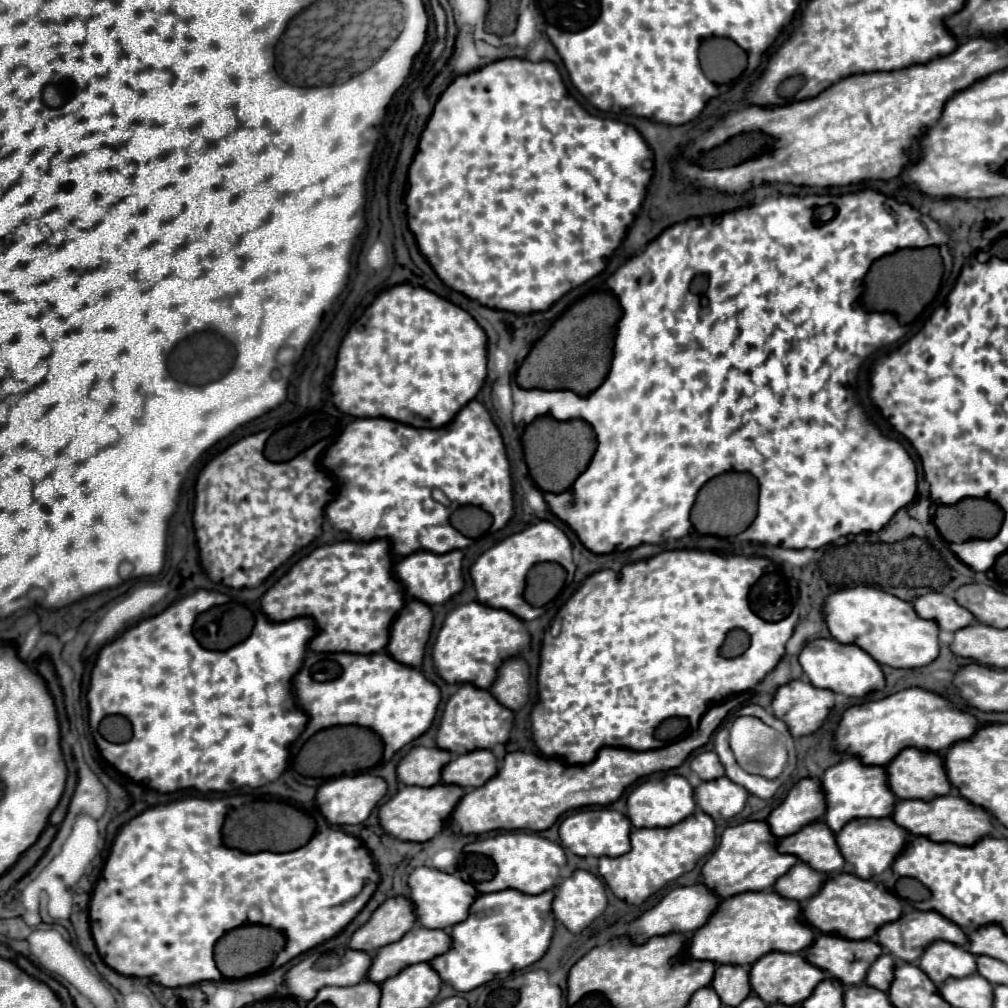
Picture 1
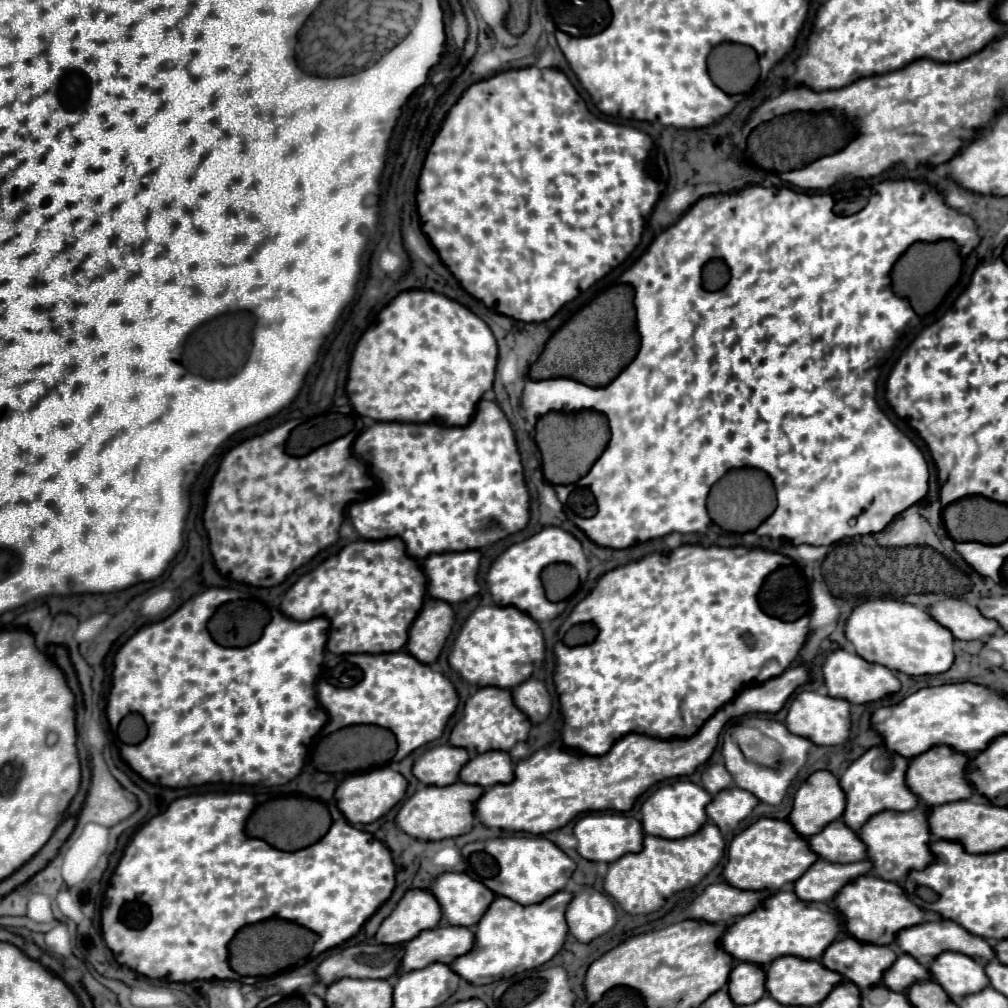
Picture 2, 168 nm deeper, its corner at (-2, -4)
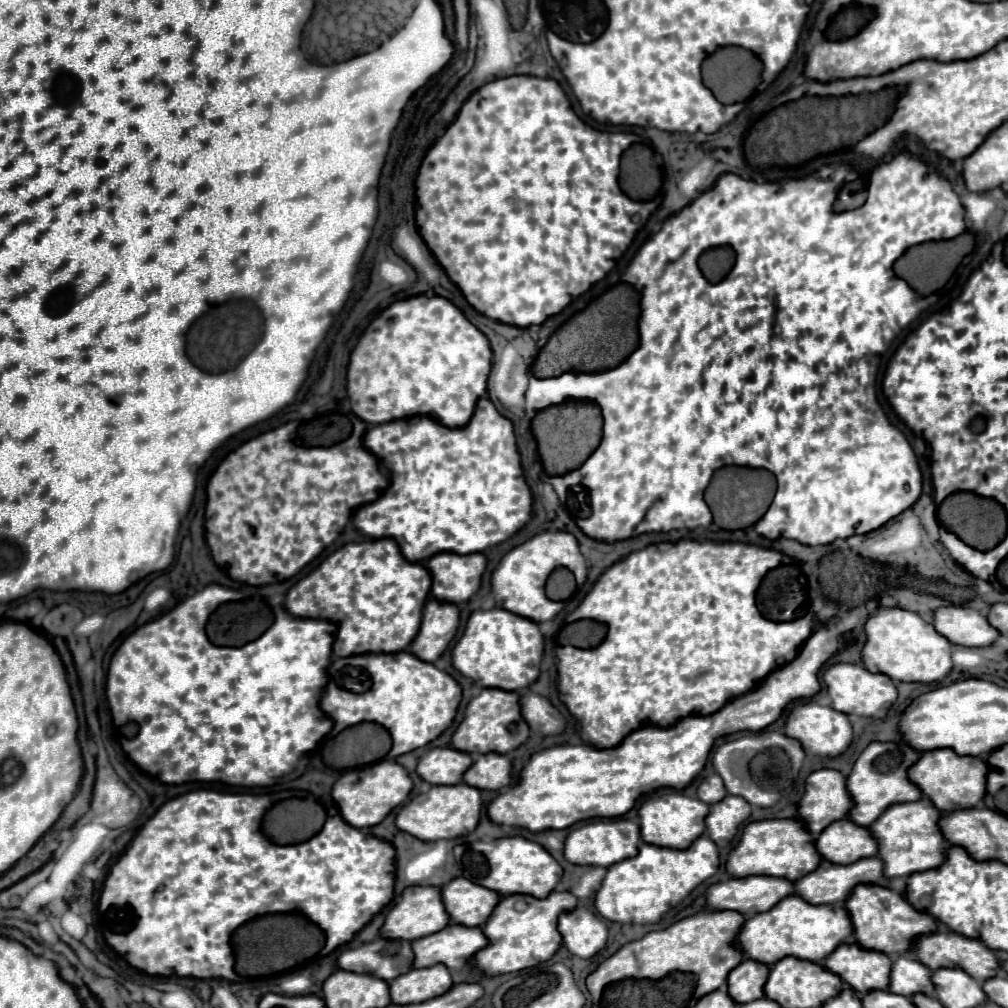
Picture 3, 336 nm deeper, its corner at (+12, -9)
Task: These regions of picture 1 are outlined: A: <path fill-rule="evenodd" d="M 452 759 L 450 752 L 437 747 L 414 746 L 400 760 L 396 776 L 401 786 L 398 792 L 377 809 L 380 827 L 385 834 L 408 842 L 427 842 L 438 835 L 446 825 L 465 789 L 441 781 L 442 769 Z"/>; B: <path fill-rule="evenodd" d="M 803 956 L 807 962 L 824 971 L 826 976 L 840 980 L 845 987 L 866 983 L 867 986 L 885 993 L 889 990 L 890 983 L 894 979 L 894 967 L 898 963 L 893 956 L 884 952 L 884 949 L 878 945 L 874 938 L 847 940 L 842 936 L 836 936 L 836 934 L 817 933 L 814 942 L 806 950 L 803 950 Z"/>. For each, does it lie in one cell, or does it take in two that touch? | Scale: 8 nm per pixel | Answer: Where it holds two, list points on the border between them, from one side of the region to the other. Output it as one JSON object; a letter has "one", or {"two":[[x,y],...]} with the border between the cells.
{"A":{"two":[[441,781],[428,786],[413,784],[403,784],[401,786]]},"B":{"two":[[884,952],[867,968],[864,982]]}}

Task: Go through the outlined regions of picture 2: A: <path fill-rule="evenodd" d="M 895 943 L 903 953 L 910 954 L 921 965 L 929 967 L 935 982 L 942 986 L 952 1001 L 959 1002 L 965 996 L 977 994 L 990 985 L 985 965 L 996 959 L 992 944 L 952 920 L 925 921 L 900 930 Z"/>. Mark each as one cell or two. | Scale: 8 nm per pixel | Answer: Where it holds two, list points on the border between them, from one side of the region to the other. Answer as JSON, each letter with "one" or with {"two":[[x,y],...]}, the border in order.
{"A":{"two":[[984,965],[966,953],[945,950],[929,964],[929,967]]}}

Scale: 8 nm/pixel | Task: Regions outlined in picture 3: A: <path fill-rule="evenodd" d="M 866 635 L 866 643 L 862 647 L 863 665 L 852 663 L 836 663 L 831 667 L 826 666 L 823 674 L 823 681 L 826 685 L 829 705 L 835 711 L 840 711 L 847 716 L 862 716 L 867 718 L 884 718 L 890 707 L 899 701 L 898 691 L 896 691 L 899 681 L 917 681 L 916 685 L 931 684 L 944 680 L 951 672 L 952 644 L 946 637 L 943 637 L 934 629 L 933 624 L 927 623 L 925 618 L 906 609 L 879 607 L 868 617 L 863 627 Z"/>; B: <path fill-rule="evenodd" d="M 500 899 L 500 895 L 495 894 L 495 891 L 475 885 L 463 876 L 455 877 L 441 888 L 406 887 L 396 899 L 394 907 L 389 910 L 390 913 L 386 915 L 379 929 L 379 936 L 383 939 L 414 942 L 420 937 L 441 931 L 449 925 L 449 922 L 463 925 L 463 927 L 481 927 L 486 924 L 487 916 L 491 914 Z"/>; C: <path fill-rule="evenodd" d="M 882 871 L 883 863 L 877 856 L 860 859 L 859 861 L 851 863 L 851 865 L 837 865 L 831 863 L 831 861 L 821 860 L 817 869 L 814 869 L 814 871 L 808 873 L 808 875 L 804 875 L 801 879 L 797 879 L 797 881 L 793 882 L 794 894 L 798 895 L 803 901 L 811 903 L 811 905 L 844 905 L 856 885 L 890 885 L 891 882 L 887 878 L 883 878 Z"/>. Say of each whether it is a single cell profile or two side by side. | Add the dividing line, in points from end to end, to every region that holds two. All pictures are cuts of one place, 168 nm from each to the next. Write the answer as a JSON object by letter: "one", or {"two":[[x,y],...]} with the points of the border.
{"A":{"two":[[862,666],[871,672],[886,674],[896,684]]},"B":{"two":[[440,888],[441,903],[450,921]]},"C":"one"}

